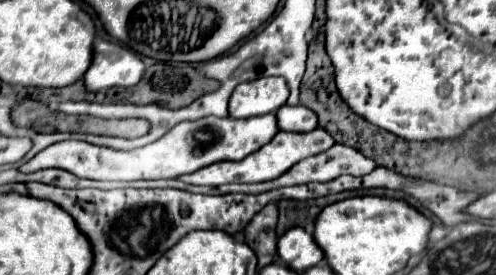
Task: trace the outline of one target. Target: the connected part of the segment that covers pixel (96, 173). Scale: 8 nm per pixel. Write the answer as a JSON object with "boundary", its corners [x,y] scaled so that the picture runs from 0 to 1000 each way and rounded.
{"boundary":[[[554,415],[538,422],[514,422],[498,436],[474,436],[474,429],[433,429],[413,422],[393,444],[365,444],[349,458],[329,502],[276,538],[260,553],[236,553],[224,538],[188,531],[175,516],[115,516],[99,538],[71,560],[58,589],[42,596],[38,618],[46,625],[75,625],[91,611],[123,611],[135,618],[159,647],[179,655],[317,655],[317,647],[357,647],[365,633],[393,625],[401,611],[413,611],[429,589],[446,582],[490,582],[494,567],[510,560],[534,516],[542,516],[554,487],[558,429]]]}

